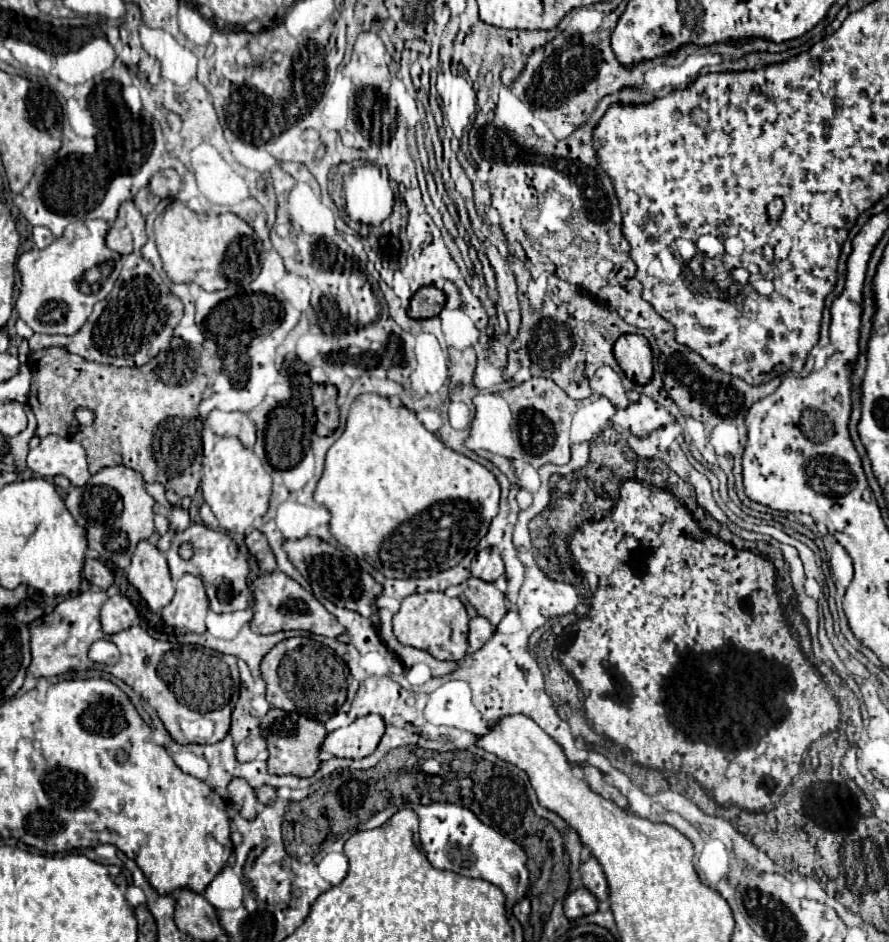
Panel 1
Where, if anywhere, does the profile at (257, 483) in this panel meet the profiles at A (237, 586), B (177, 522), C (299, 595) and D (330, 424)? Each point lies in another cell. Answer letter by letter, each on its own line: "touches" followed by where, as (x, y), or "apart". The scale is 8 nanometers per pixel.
A: touches (224, 531)
B: apart
C: apart
D: apart

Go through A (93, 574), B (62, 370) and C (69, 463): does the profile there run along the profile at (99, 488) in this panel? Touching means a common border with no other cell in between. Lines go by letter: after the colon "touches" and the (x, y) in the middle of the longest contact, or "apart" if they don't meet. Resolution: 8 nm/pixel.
A: touches (103, 561)
B: touches (121, 465)
C: touches (82, 484)

